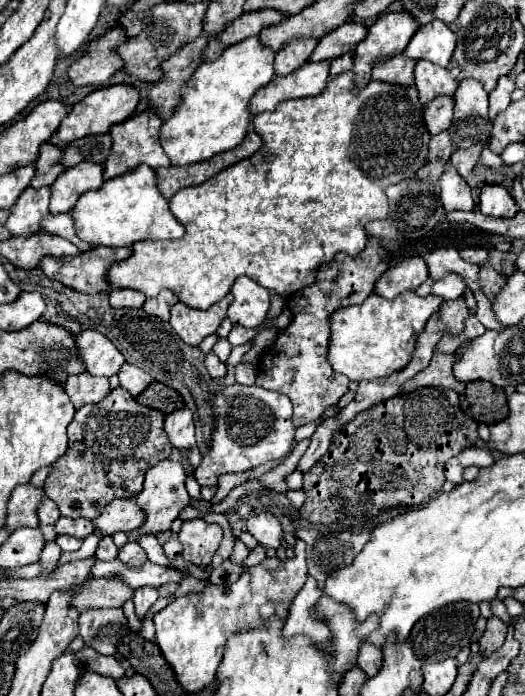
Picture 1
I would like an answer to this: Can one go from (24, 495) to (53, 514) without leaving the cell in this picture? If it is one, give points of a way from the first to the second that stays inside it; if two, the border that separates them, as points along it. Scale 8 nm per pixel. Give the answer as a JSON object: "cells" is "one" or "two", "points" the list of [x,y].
{"cells":"two","points":[[39,524],[39,521],[37,519],[37,509],[39,509],[41,501],[47,497]]}

